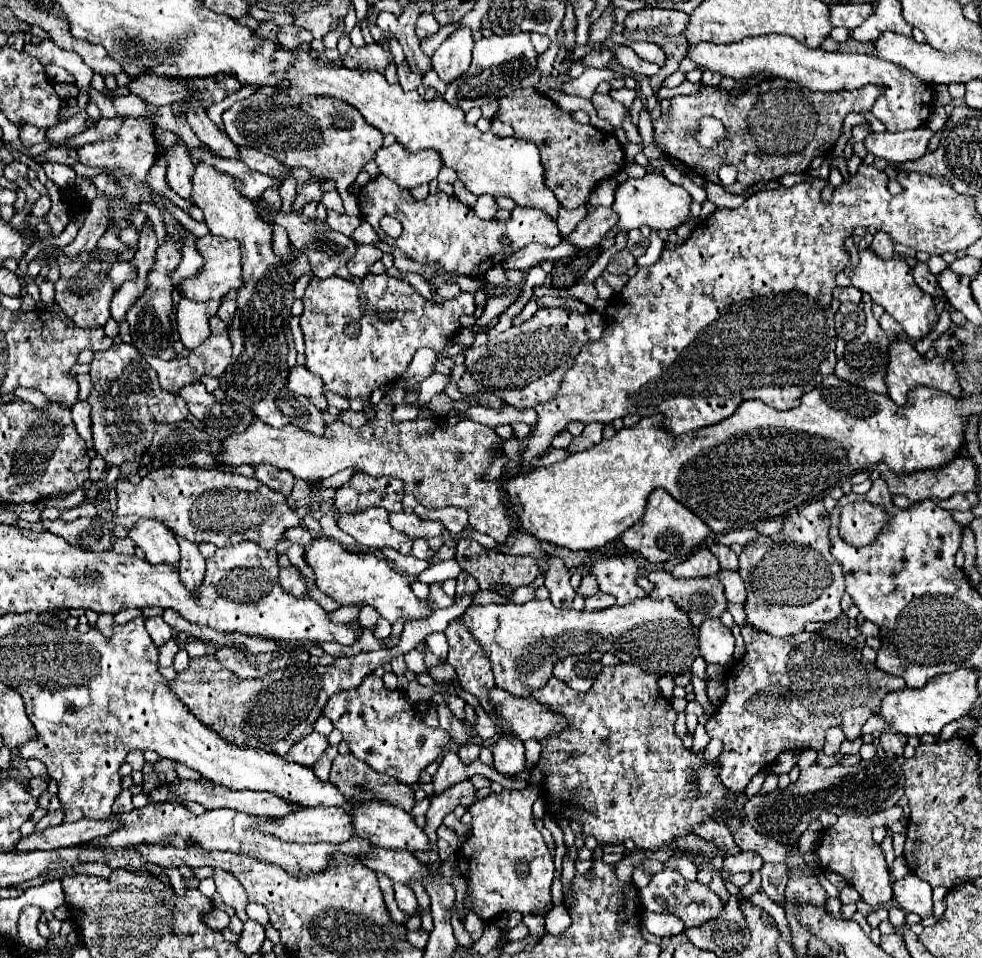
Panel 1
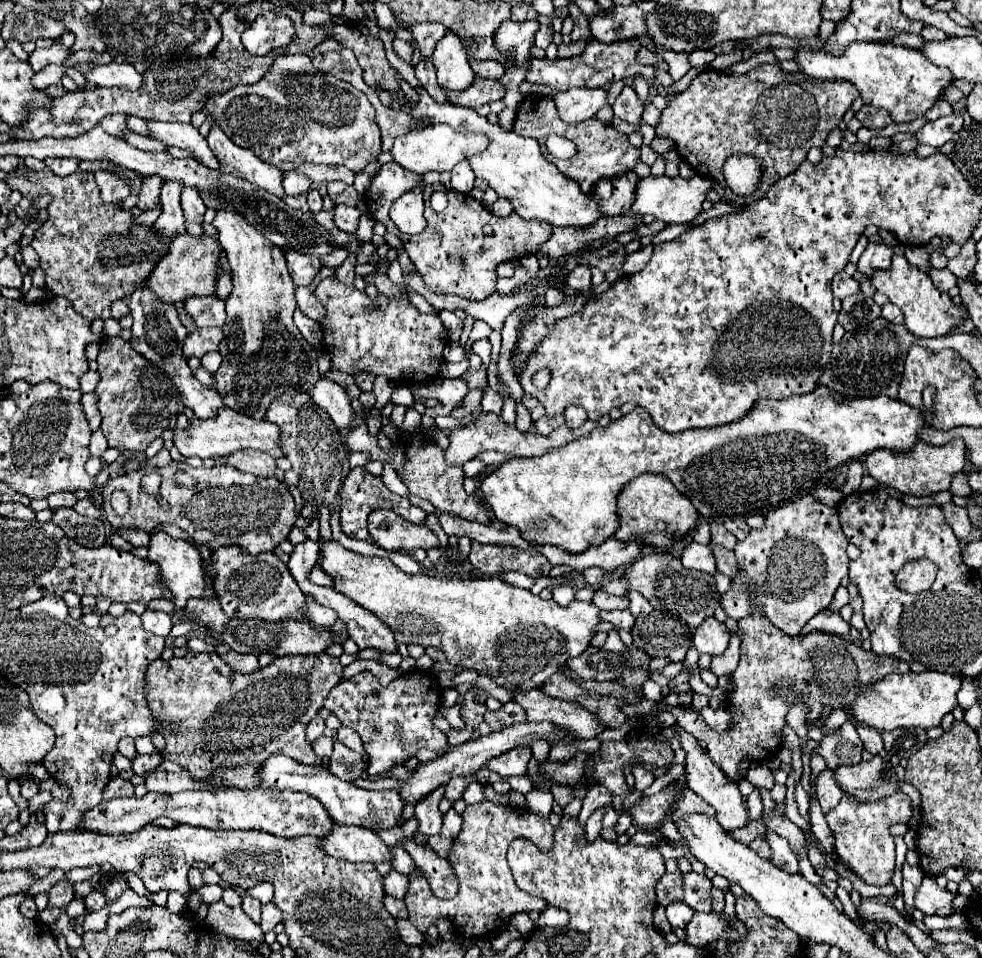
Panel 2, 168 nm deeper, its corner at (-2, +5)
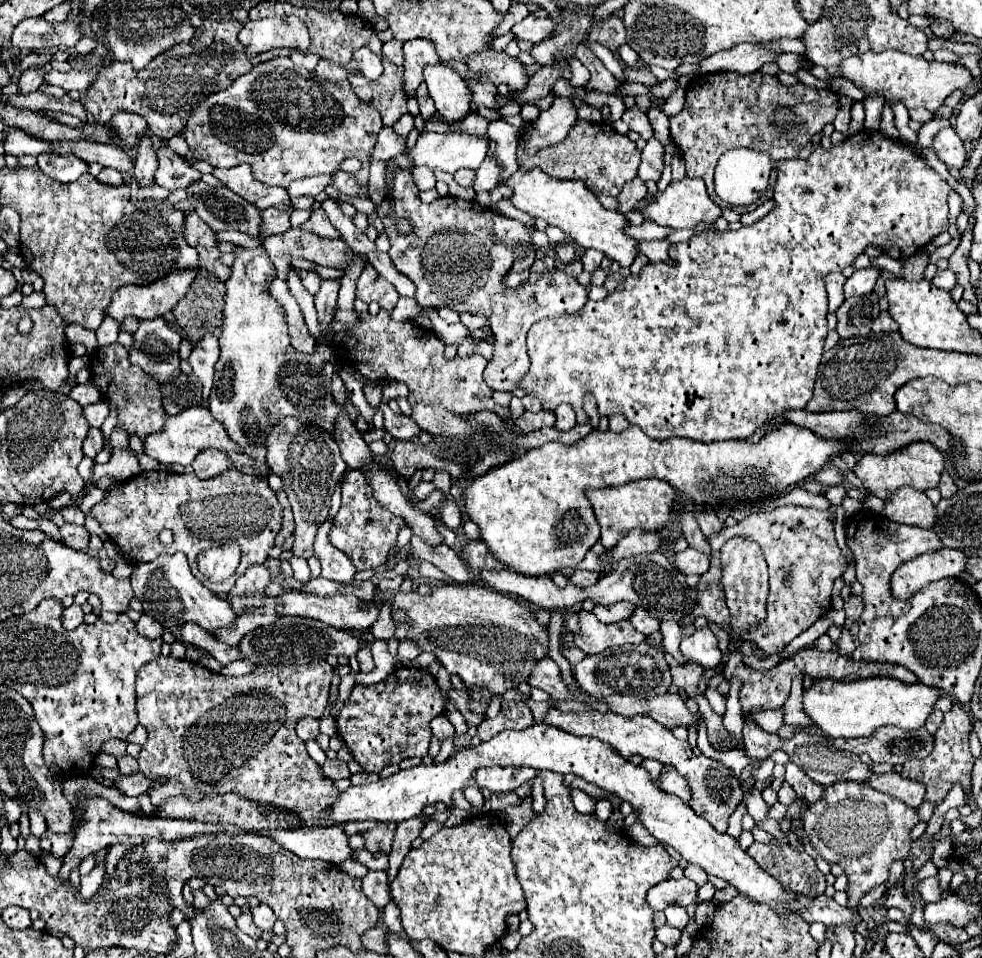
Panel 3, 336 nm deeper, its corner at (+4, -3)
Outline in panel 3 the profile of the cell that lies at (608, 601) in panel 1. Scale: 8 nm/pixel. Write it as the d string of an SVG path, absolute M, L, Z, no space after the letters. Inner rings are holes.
M621 601L621 603L615 603L615 605L597 605L593 609L595 617L601 623L607 623L607 625L623 621L623 619L629 619L629 615L633 615L633 611L635 611L635 607L629 601Z

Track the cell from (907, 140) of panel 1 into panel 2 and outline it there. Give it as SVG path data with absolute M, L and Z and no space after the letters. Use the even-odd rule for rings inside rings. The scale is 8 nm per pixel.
M955 113L955 115L941 117L941 119L937 119L937 121L927 121L927 123L913 135L913 139L915 139L919 145L931 145L931 147L939 149L939 147L945 145L961 127L963 127L963 117L961 117L961 113Z

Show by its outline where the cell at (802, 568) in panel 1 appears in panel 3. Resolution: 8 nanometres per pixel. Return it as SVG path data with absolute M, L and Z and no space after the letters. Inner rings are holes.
M783 505L769 512L759 512L749 515L747 519L739 521L731 529L721 529L717 535L707 537L711 543L711 567L705 575L701 575L697 583L697 607L689 619L681 621L681 627L693 625L697 617L707 617L727 633L731 633L731 625L727 625L727 609L725 609L725 595L721 587L721 565L719 565L719 549L731 537L751 537L759 543L767 565L769 565L769 595L767 595L767 619L757 627L749 627L743 639L755 643L767 655L777 655L791 643L797 635L807 631L819 617L827 615L831 609L831 589L833 581L841 577L847 569L845 557L835 541L833 531L835 517L829 511L807 509L799 505Z

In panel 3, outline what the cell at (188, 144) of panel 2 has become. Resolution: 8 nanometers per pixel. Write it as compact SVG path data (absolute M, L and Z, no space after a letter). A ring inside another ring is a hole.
M117 113L111 119L111 125L117 129L117 135L121 137L121 143L131 149L135 143L139 143L141 135L147 131L147 121L141 119L141 115L133 115L133 113Z

